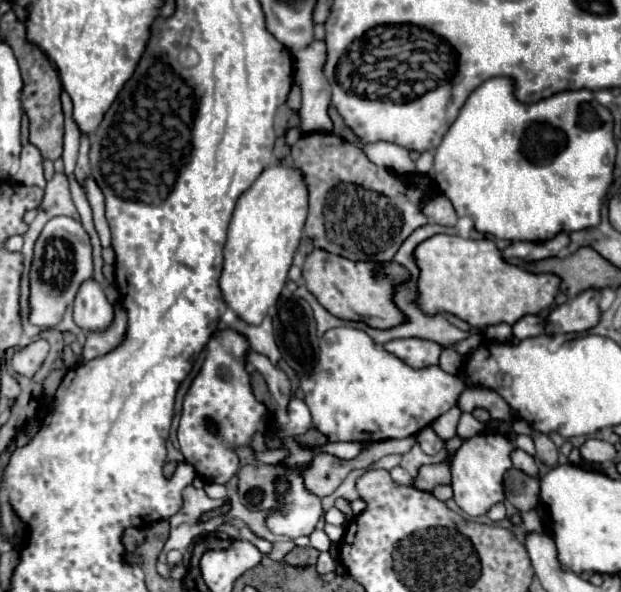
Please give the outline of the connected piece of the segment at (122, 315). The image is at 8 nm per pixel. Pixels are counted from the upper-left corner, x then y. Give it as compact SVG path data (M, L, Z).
M115 305L115 321L113 321L111 329L107 329L103 333L87 333L83 357L89 361L89 359L111 353L113 349L117 349L123 343L125 331L127 331L127 313L121 305Z

